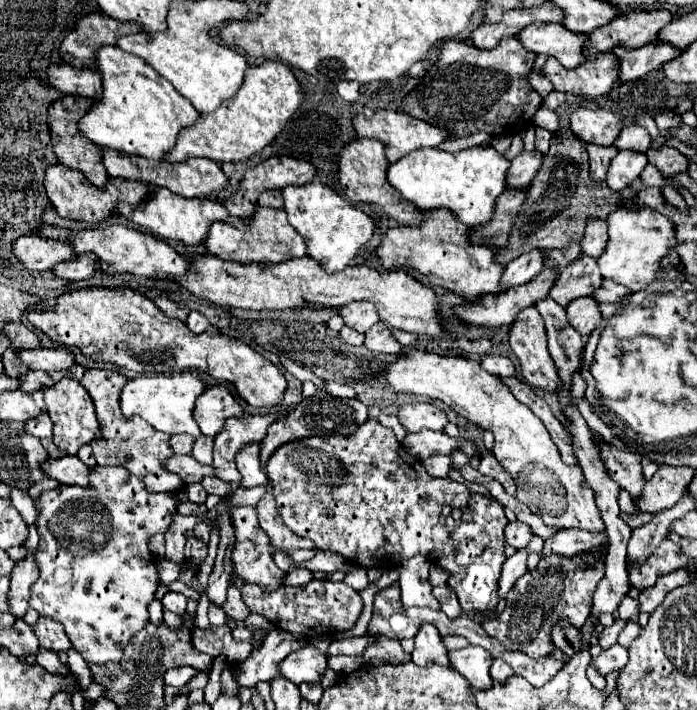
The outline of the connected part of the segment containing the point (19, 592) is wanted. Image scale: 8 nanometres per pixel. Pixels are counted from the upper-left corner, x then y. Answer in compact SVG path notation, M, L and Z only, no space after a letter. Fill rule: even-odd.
M33 557L19 561L11 573L11 587L9 587L9 595L7 595L7 603L9 603L7 613L15 615L15 617L23 617L27 613L31 585L35 583L35 579L37 579L37 571L35 571Z

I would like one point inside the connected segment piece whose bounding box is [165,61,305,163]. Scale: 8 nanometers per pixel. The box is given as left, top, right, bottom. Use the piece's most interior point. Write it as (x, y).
(242, 125)

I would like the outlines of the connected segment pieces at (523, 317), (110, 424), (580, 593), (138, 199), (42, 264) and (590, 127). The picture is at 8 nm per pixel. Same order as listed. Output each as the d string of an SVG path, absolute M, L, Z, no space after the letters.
M535 307L523 309L509 331L509 345L521 361L521 373L527 383L545 391L555 391L559 379L555 379L555 365L547 351L547 333L543 331L543 319Z
M87 369L81 379L81 385L87 389L87 393L93 399L97 421L103 433L101 439L91 443L93 455L99 465L125 467L151 493L179 491L183 487L183 481L179 481L177 475L163 471L163 459L173 455L169 447L169 437L155 431L149 423L143 423L143 419L123 419L123 413L119 411L119 391L123 389L125 381L127 379L123 375L119 375L117 371L109 371L109 369Z
M581 555L541 557L539 565L533 571L527 571L515 581L513 589L507 595L507 607L495 619L485 619L481 627L489 637L499 639L511 651L523 651L533 659L547 657L555 651L551 629L559 619L565 619L579 629L583 627L583 623L591 615L593 593L601 577L603 559L597 559L593 565L589 565Z
M61 163L47 167L43 187L45 187L47 199L51 201L51 205L57 209L57 213L61 217L75 219L75 221L87 221L91 225L107 219L113 213L115 203L123 201L123 203L139 205L149 195L149 187L143 181L127 181L127 179L113 179L113 177L109 177L109 181L103 185L103 189L99 189L99 187L91 185L83 173L79 173L71 167L65 167Z
M35 233L15 239L11 247L13 255L23 263L27 271L47 271L49 267L55 267L55 263L75 257L71 245Z
M575 109L569 115L569 131L583 143L611 145L619 135L621 119L607 109Z

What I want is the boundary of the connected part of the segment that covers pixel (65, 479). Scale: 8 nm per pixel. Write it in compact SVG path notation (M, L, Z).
M59 457L59 459L47 459L41 463L41 471L59 483L65 485L79 485L87 487L89 483L89 467L77 459L77 457Z

